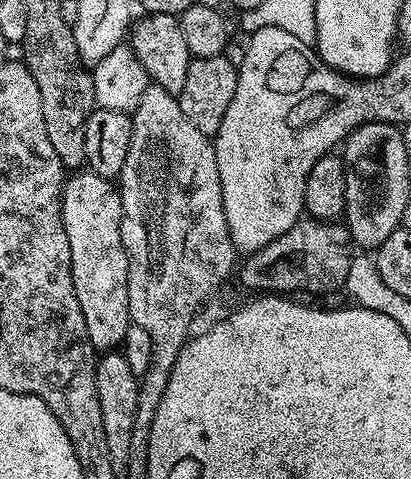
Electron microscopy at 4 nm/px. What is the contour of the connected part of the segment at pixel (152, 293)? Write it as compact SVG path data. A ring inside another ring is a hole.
M149 83L146 91L142 91L142 99L138 99L138 107L132 110L130 116L132 118L130 151L126 151L126 163L122 167L118 178L118 188L120 190L120 198L122 199L122 211L124 212L124 218L122 219L122 243L128 256L128 306L132 316L131 324L142 327L142 331L146 331L146 335L150 335L150 347L152 348L150 367L146 371L146 375L140 378L138 412L134 414L134 435L137 442L144 443L147 442L150 435L150 427L154 423L154 415L158 411L158 403L162 401L162 395L166 393L166 383L170 381L170 371L174 367L182 347L190 340L188 328L191 327L192 320L196 317L196 308L231 273L233 276L234 270L238 265L238 254L234 243L230 239L230 227L226 227L226 211L222 203L222 183L218 179L218 163L216 162L216 150L213 142L209 138L204 137L202 131L198 131L198 127L194 127L194 123L190 123L190 119L186 119L186 115L182 115L182 107L179 100L172 97L170 91L166 91L166 87L158 87L156 84Z

